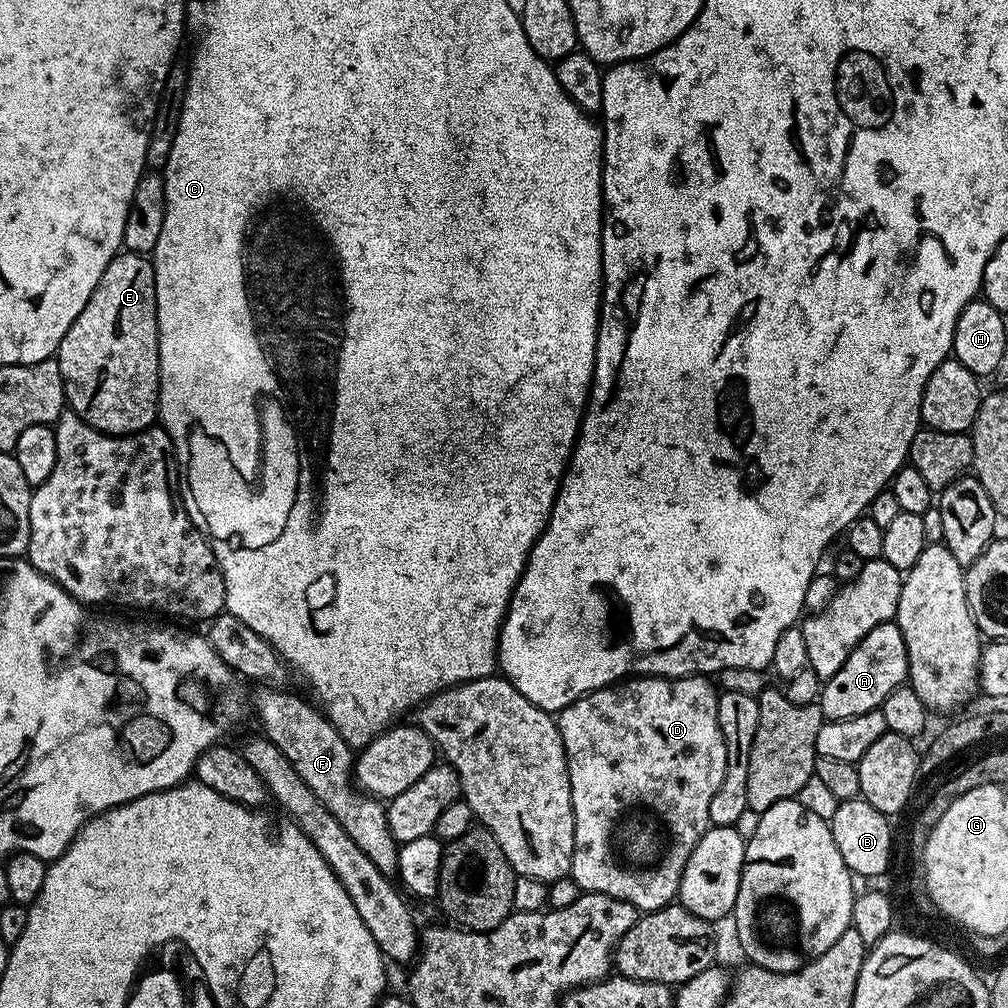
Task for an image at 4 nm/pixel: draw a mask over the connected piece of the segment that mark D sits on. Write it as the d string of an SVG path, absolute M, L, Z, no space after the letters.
M707 675L678 676L632 676L607 688L599 688L587 692L570 706L558 713L560 737L564 743L564 753L570 774L570 794L574 806L574 854L572 855L572 871L570 877L578 885L581 893L597 892L610 898L618 898L622 902L630 902L641 913L657 912L677 899L682 882L682 870L686 870L686 862L698 846L702 834L710 827L710 802L714 794L718 794L718 786L722 786L722 778L726 774L726 742L722 738L722 730L718 722L718 688Z

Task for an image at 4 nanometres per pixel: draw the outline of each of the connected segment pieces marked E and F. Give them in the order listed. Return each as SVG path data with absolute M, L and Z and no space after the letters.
M121 251L102 270L90 302L66 330L54 357L62 370L67 407L82 422L107 436L133 436L153 427L160 406L160 331L156 325L156 265L148 256Z
M260 686L252 696L252 708L260 719L263 735L267 736L298 770L298 778L314 790L314 798L338 818L342 830L354 838L354 846L386 874L395 873L396 859L400 853L395 838L390 834L388 813L385 805L376 797L367 795L354 787L354 752L338 734L336 727L328 720L315 703L307 704L292 692L283 692L280 686Z

